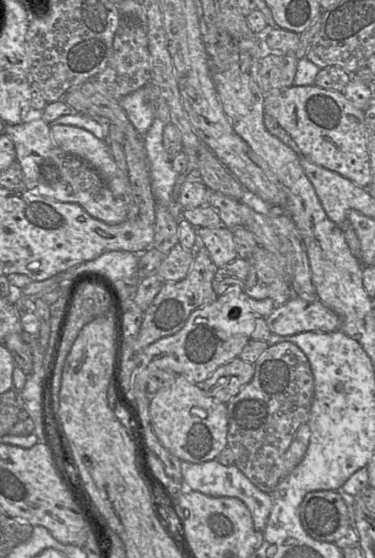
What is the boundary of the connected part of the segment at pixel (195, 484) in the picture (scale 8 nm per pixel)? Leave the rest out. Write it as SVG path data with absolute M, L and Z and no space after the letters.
M216 459L202 463L182 461L181 473L182 481L192 491L198 491L212 497L234 497L240 499L251 513L255 530L257 532L264 530L272 509L271 495L258 489L235 465L224 466Z

